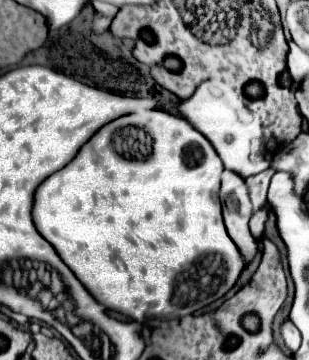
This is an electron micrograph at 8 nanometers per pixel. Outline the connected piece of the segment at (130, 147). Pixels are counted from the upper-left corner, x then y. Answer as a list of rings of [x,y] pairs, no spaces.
[[[163,110],[153,112],[135,112],[121,116],[109,124],[105,124],[81,150],[79,154],[59,172],[51,174],[35,192],[35,204],[33,204],[33,220],[37,230],[43,234],[45,240],[53,244],[61,260],[75,272],[75,276],[83,282],[83,286],[93,294],[97,302],[107,306],[109,310],[121,312],[133,320],[143,320],[151,316],[187,316],[203,306],[211,304],[213,300],[221,298],[227,290],[233,288],[239,274],[243,272],[243,262],[239,256],[237,246],[233,246],[233,240],[229,238],[223,216],[221,216],[221,202],[219,202],[219,178],[223,172],[223,164],[215,152],[215,148],[209,144],[209,140],[197,132],[185,118],[173,116]]]

